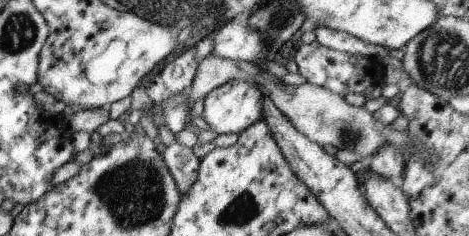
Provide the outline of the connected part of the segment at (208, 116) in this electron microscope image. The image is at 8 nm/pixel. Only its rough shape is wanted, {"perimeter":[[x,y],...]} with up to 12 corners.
{"perimeter":[[258,79],[212,89],[201,111],[210,131],[244,131],[260,119]]}

